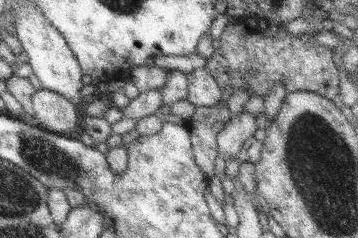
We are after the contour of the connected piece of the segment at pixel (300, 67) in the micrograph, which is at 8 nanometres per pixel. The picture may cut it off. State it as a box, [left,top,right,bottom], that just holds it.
[204,16,340,101]

